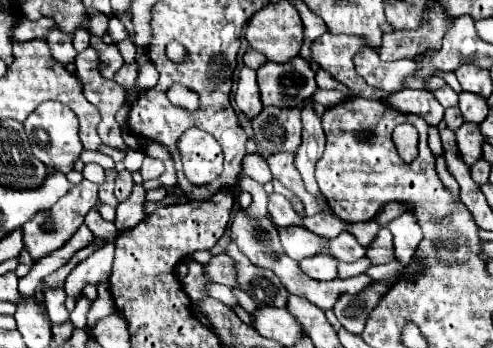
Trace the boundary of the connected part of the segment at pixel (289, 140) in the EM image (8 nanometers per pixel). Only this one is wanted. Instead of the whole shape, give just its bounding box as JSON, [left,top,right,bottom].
[253,107,301,155]

